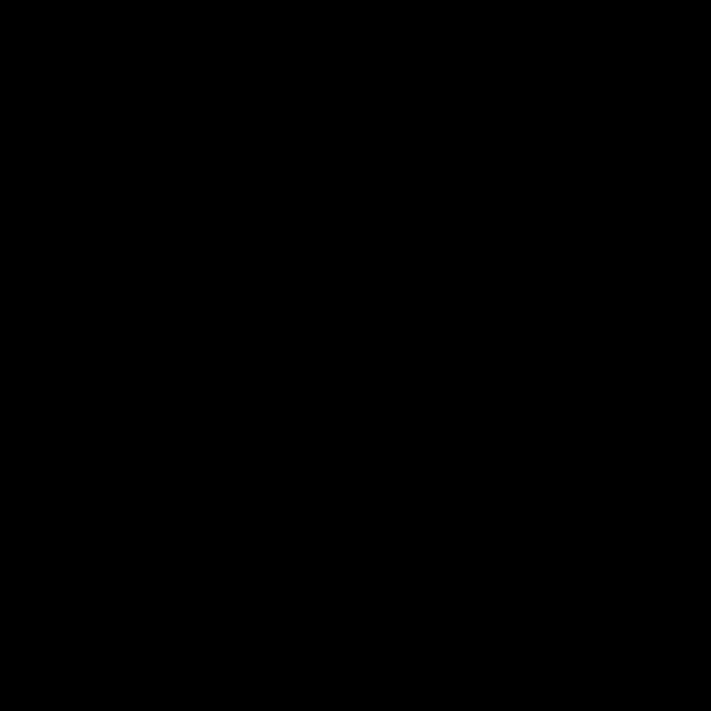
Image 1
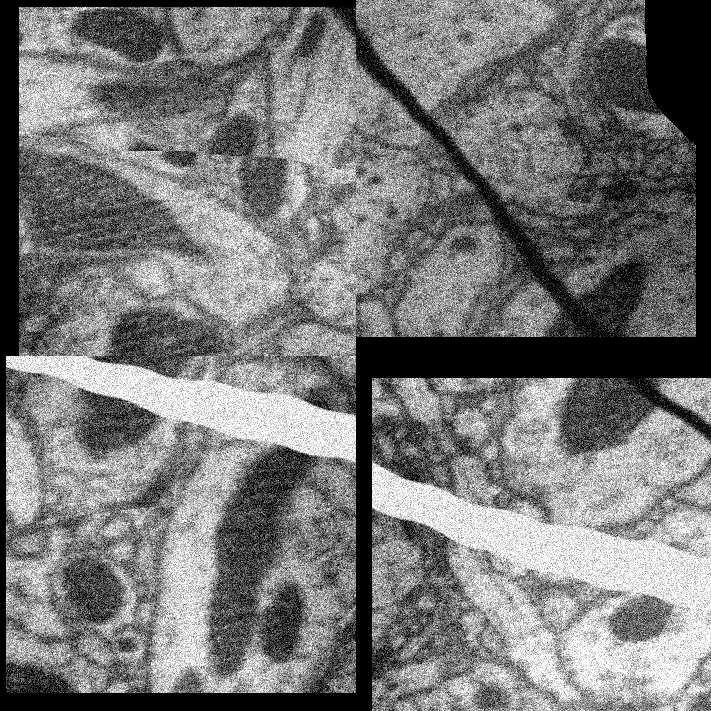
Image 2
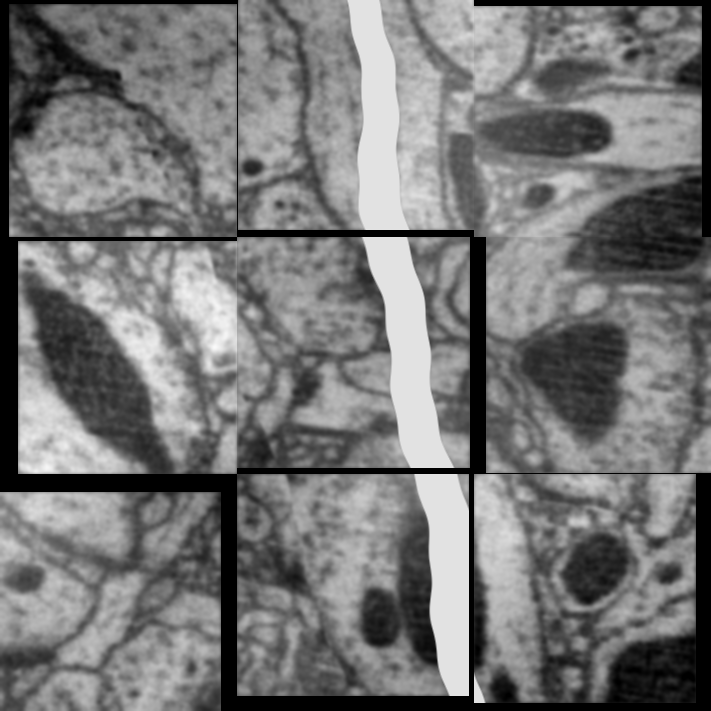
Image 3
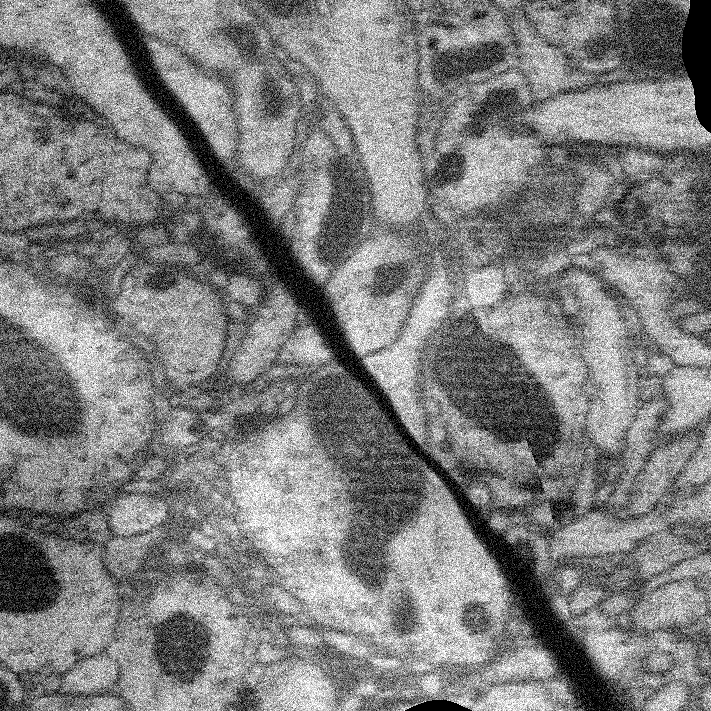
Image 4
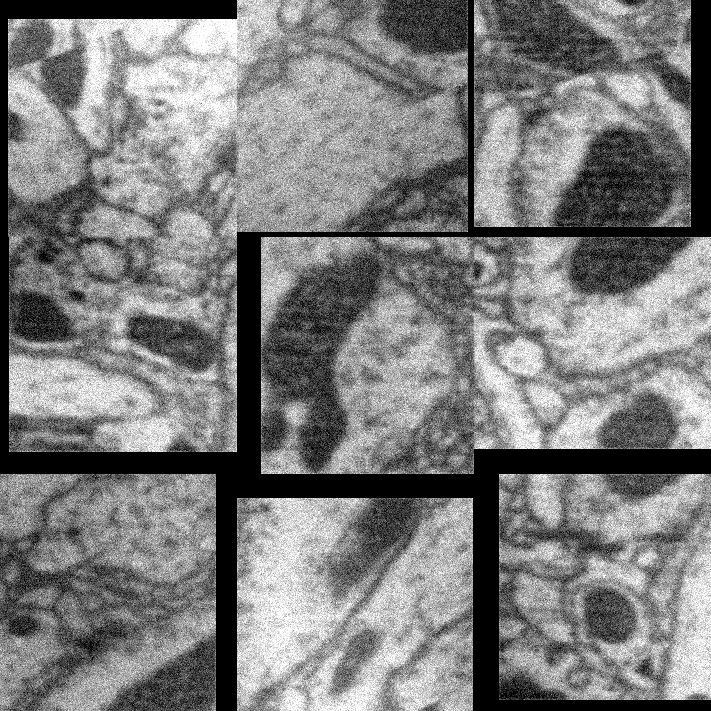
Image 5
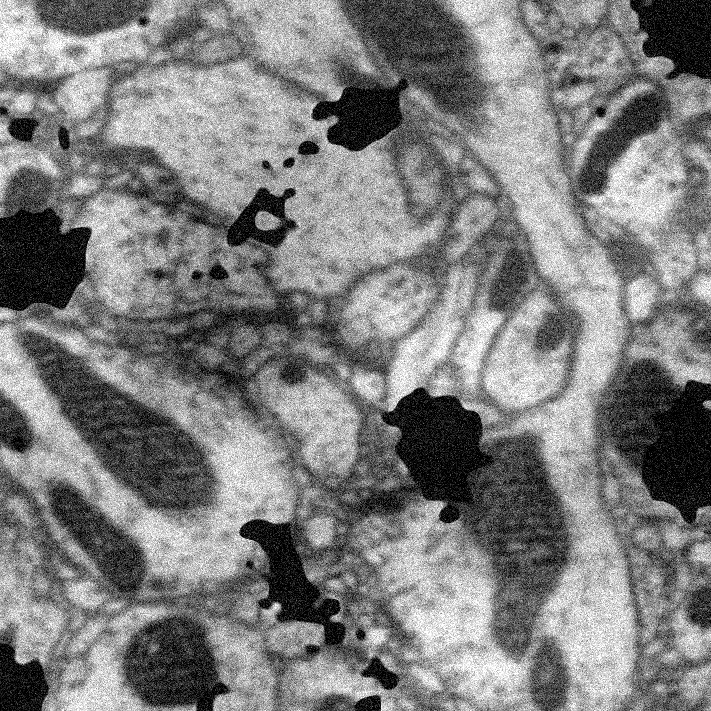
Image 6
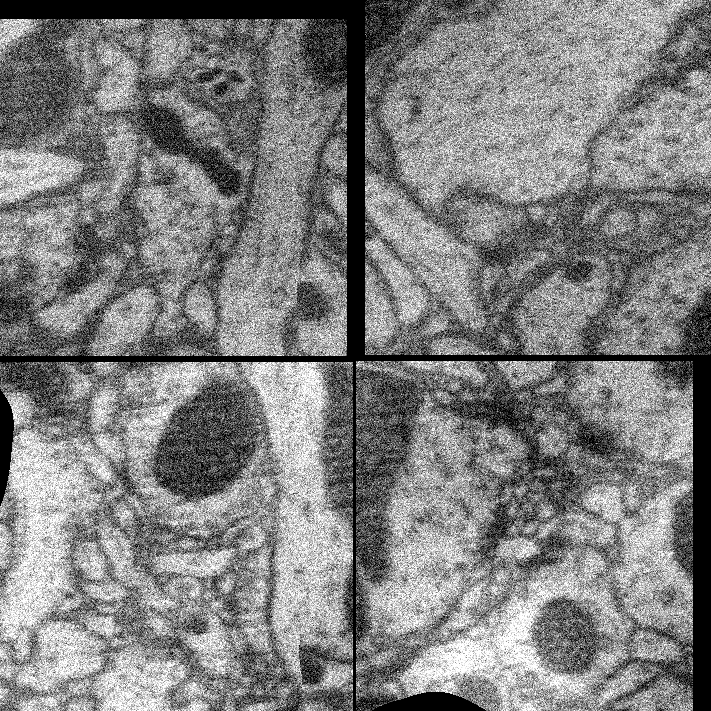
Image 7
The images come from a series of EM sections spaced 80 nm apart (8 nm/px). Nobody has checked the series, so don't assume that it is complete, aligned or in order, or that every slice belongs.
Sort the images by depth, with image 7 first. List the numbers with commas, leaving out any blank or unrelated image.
7, 6, 4, 5, 2, 3

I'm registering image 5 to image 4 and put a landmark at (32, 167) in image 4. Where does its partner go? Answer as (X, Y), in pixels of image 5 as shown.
(153, 518)

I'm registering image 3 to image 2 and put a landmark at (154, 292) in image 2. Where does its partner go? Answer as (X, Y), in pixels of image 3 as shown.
(585, 312)

